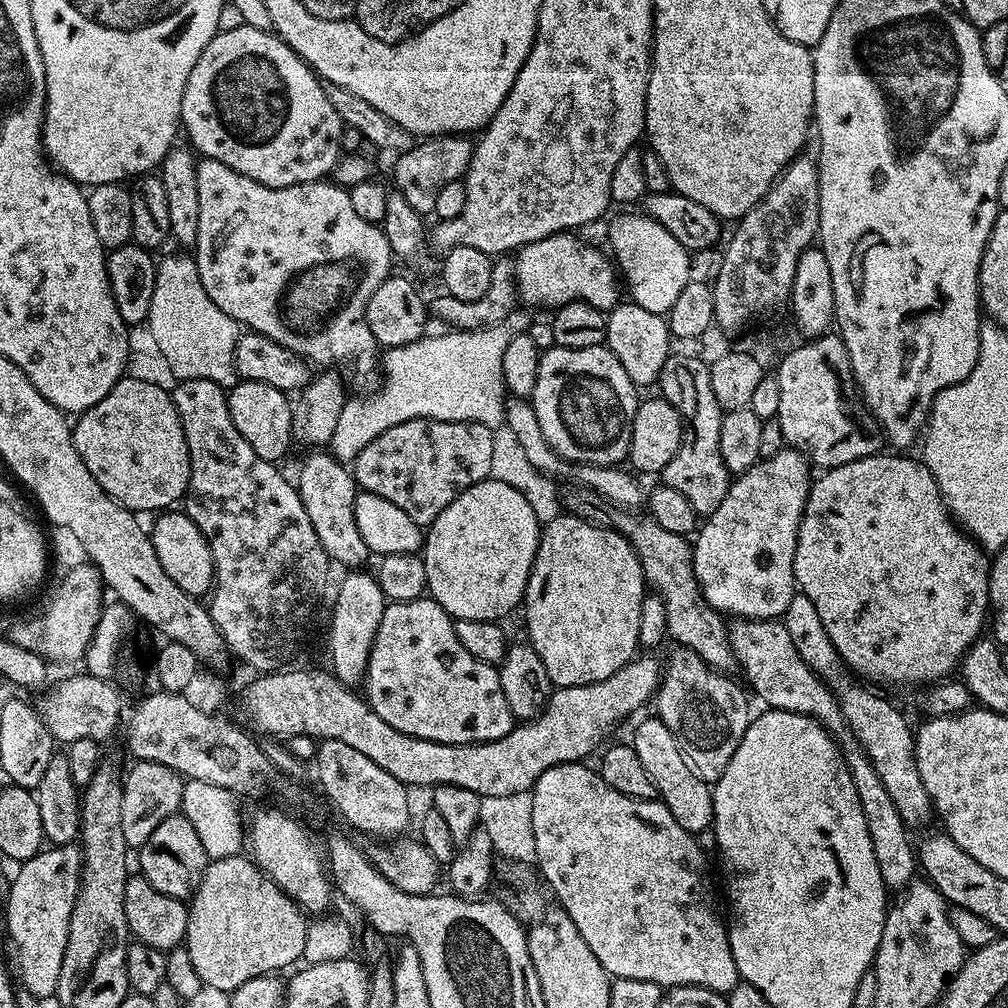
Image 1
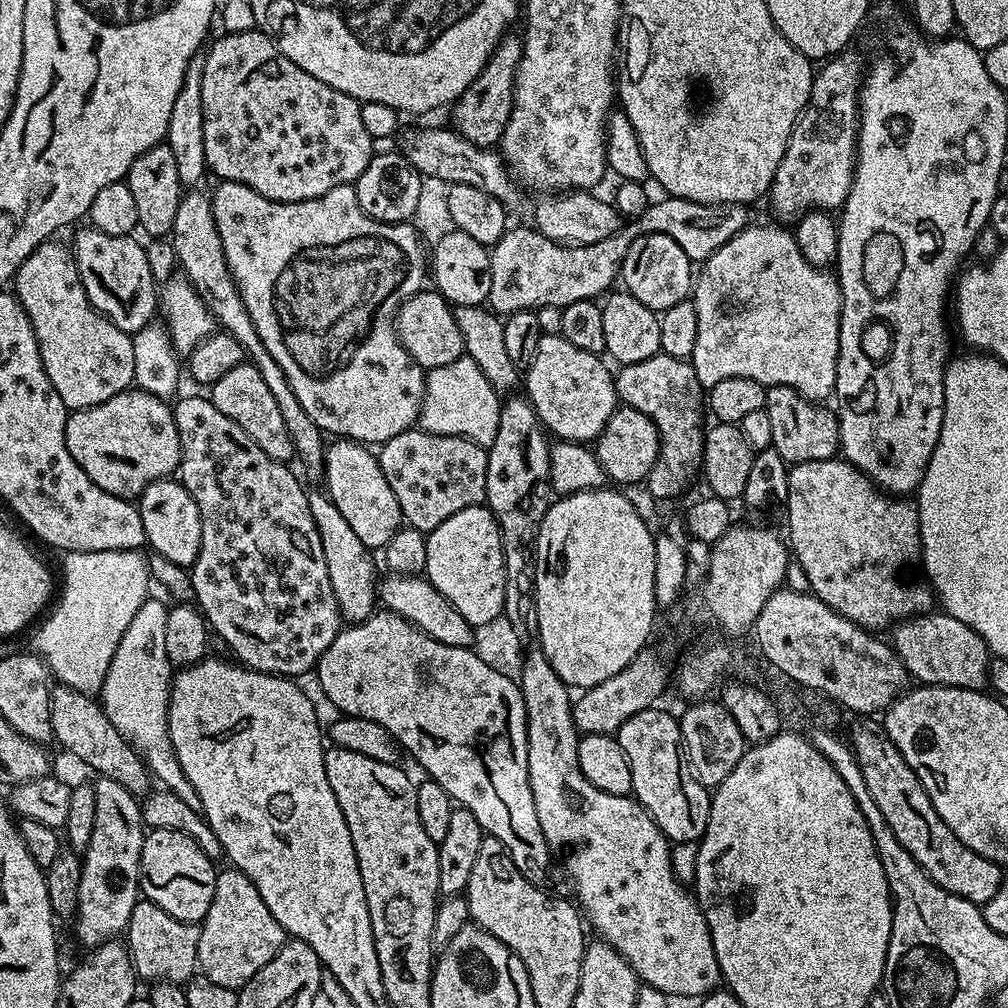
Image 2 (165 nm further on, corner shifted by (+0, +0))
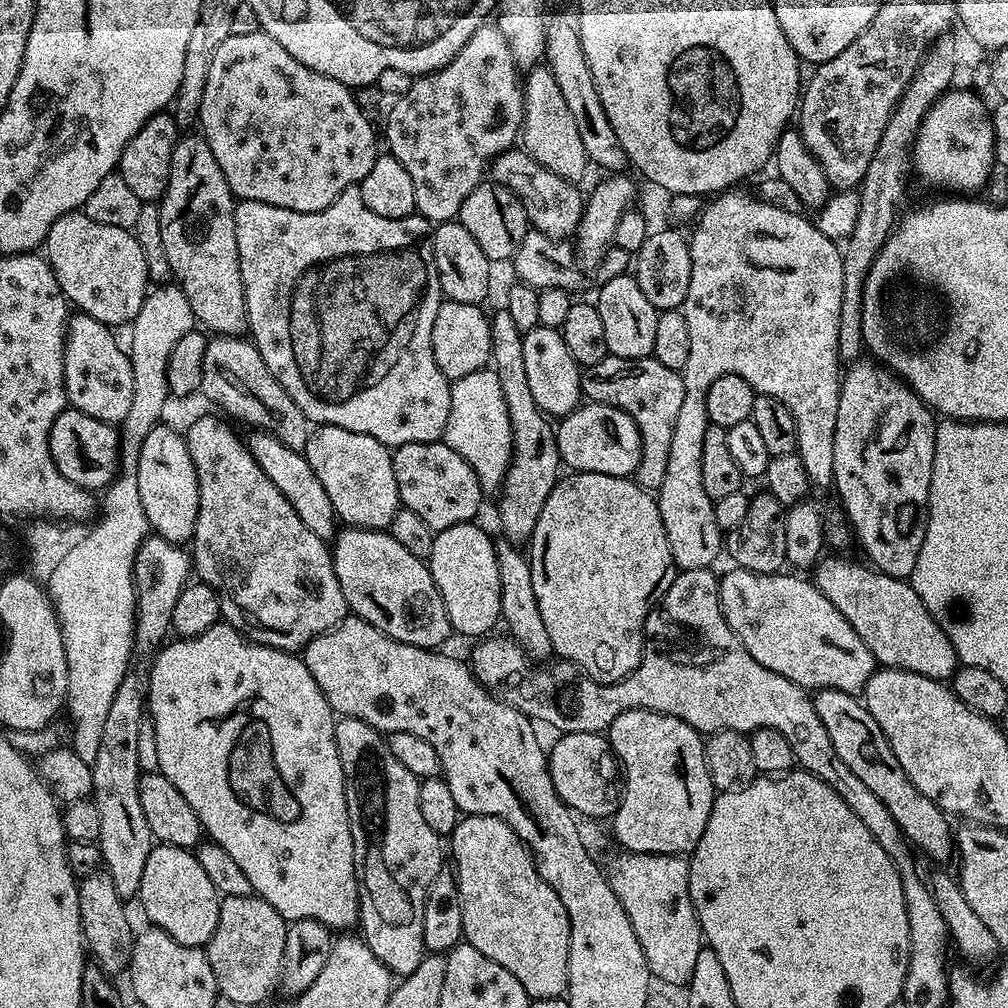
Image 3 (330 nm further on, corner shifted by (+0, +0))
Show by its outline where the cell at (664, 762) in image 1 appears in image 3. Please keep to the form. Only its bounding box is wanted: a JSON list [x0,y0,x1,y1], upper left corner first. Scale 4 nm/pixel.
[607,708,714,855]

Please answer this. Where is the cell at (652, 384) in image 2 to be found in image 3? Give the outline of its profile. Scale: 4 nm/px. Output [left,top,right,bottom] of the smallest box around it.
[580,355,683,488]

